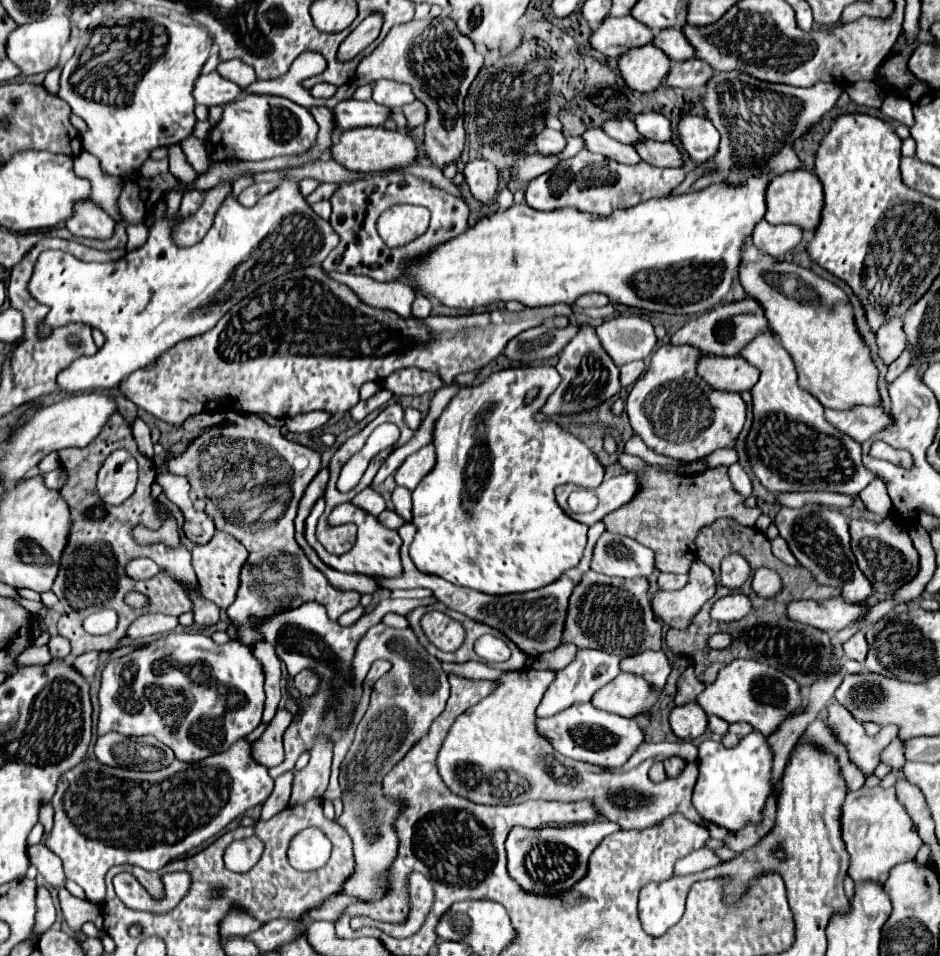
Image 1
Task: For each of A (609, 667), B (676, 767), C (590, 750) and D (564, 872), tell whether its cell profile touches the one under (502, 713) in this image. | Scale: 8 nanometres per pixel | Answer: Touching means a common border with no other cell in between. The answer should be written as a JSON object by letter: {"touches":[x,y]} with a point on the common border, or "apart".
{"A":{"touches":[544,694]},"B":{"touches":[682,770]},"C":{"touches":[564,754]},"D":{"touches":[613,822]}}

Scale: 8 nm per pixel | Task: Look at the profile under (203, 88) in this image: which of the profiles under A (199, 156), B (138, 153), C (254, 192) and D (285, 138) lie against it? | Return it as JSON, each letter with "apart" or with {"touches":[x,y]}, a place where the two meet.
{"A":"apart","B":{"touches":[193,89]},"C":"apart","D":{"touches":[233,100]}}

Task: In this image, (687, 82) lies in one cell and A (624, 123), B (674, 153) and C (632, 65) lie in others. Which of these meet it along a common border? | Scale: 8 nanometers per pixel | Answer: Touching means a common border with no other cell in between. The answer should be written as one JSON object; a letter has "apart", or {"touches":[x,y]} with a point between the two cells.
{"A":"apart","B":"apart","C":{"touches":[667,73]}}

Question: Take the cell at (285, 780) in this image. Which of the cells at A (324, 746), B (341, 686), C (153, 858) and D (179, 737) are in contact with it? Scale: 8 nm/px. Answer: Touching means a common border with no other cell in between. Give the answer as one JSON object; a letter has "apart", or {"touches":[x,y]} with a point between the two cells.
{"A":{"touches":[291,788]},"B":{"touches":[284,772]},"C":{"touches":[271,792]},"D":"apart"}

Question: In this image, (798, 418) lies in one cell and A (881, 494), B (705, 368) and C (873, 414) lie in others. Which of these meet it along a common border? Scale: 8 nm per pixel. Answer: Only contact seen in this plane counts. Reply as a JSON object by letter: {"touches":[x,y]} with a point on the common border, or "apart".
{"A":{"touches":[867,485]},"B":{"touches":[755,368]},"C":{"touches":[839,429]}}

